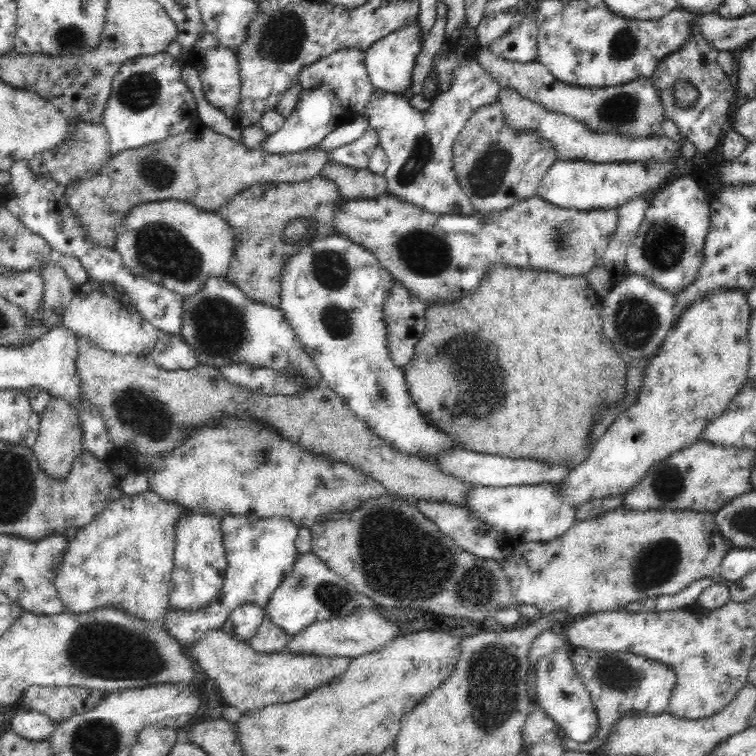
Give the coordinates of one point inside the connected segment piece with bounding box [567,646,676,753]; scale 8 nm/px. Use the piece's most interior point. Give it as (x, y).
(619, 683)

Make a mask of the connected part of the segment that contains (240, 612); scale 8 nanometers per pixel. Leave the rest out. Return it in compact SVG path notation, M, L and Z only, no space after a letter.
M246 603L236 607L223 624L222 630L240 641L248 642L258 632L266 618L266 610L260 605Z

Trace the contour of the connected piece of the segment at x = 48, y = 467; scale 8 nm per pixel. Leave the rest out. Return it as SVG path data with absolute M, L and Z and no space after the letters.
M52 397L39 416L38 436L33 446L40 469L52 479L63 479L72 468L74 461L82 454L82 427L72 403Z

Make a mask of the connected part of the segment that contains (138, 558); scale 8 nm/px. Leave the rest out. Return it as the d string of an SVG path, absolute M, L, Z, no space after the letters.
M150 490L132 496L124 495L118 500L112 500L101 510L100 515L94 520L90 520L88 525L77 528L75 538L69 541L69 546L65 549L64 557L60 562L60 568L55 569L55 586L60 602L64 603L64 610L74 613L93 611L102 607L112 607L127 612L128 615L140 619L159 622L167 608L169 607L169 588L171 584L171 574L173 571L174 548L176 544L176 528L178 520L184 516L185 509L176 502L164 500L160 495Z

